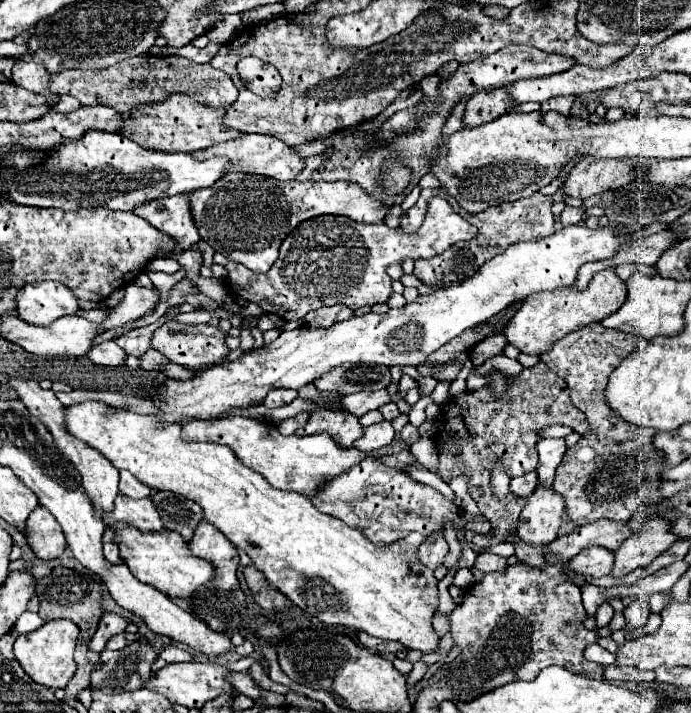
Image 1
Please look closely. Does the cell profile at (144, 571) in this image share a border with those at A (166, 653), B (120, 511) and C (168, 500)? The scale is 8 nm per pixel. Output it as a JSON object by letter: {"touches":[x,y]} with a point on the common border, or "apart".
{"A":"apart","B":{"touches":[136,527]},"C":{"touches":[176,532]}}

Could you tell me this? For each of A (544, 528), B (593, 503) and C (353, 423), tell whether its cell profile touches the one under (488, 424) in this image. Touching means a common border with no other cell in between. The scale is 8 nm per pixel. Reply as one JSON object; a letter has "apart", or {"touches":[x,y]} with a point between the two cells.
{"A":{"touches":[519,514]},"B":{"touches":[569,395]},"C":"apart"}

